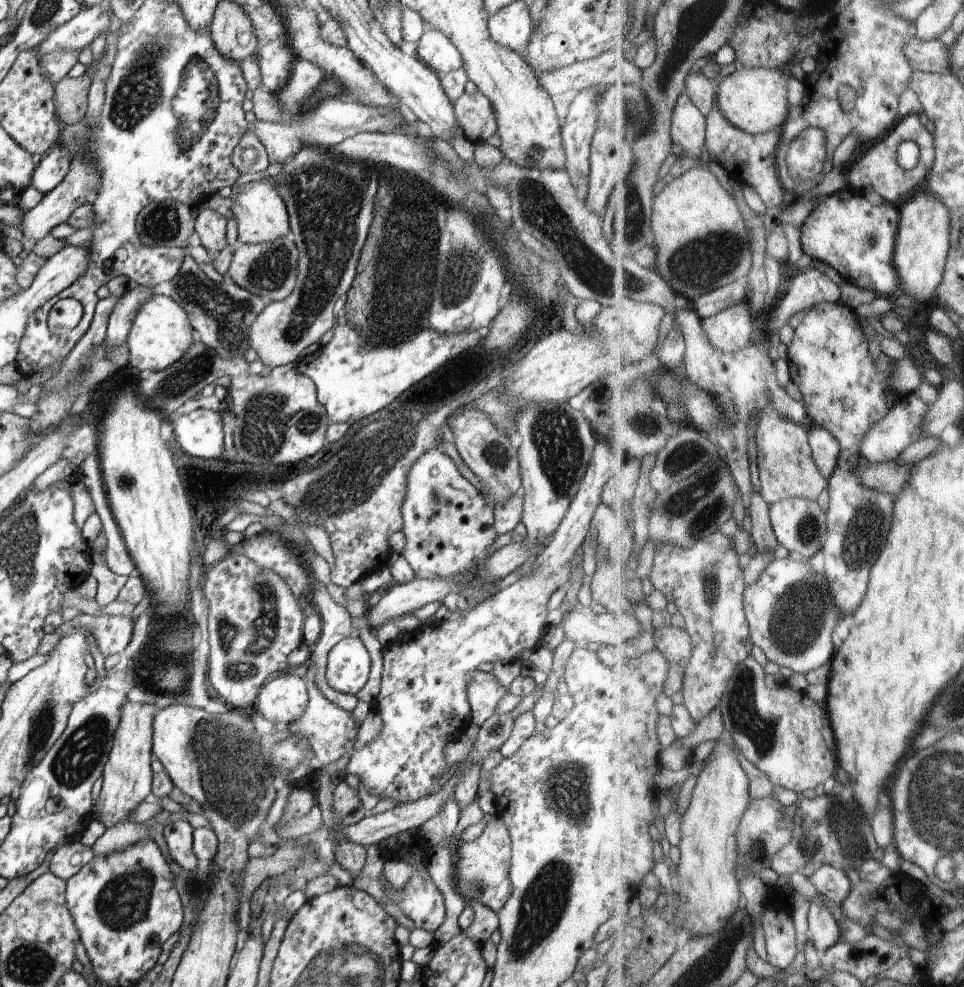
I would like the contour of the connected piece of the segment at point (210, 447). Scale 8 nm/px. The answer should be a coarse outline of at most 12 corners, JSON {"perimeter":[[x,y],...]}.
{"perimeter":[[222,412],[174,416],[180,448],[198,458],[224,450]]}

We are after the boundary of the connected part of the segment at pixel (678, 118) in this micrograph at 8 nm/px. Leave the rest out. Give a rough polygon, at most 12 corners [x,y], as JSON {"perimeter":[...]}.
{"perimeter":[[688,91],[673,119],[675,142],[701,156],[709,118]]}

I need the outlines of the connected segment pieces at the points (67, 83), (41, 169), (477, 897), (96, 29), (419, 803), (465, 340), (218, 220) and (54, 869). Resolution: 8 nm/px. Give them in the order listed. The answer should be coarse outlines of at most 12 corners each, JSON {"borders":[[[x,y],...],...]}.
{"borders":[[[88,73],[55,85],[64,126],[78,125],[89,105]],[[50,148],[31,184],[48,194],[68,174],[69,152]],[[492,813],[453,855],[455,890],[497,913],[508,900],[512,837]],[[83,5],[36,52],[90,47],[108,34],[110,13]],[[457,776],[435,795],[347,824],[342,835],[368,847],[417,826],[455,791]],[[339,321],[302,366],[330,422],[351,425],[458,354],[482,329],[429,324],[372,346]],[[198,209],[194,232],[207,250],[228,245],[226,217]],[[80,840],[56,848],[49,869],[67,881],[93,855]]]}

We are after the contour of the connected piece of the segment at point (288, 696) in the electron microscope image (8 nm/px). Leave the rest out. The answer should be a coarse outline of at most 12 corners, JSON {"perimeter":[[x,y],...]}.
{"perimeter":[[284,671],[261,686],[255,708],[283,727],[304,712],[305,679]]}

